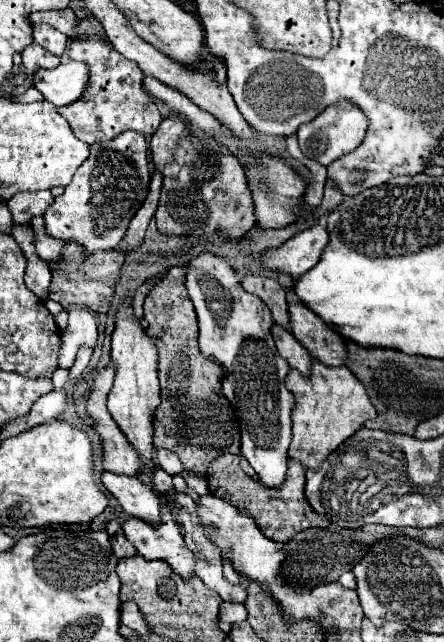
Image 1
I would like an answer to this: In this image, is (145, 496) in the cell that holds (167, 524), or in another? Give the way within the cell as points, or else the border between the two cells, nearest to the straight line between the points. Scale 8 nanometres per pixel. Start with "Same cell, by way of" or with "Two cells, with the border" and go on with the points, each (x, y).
Two cells, with the border (124, 516), (139, 518), (157, 529), (161, 524), (161, 503), (165, 503), (173, 517)

